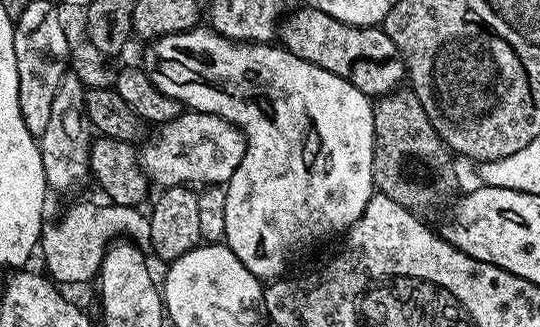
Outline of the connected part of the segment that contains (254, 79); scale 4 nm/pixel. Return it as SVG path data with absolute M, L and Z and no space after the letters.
M194 29L180 31L174 35L164 35L162 39L152 40L145 51L143 68L151 81L167 97L174 98L181 103L182 108L190 111L202 111L212 115L221 115L227 121L231 121L245 135L245 156L239 161L239 169L230 177L225 187L227 197L227 229L223 240L224 246L230 247L243 261L245 268L252 275L256 275L262 281L272 281L286 274L285 266L292 255L297 255L305 247L308 239L325 239L328 235L340 236L346 229L352 227L355 221L367 209L367 201L375 194L373 186L373 103L372 100L359 91L345 78L338 74L329 73L309 61L303 61L284 46L272 43L246 43L235 39L228 39L218 35L212 29Z

